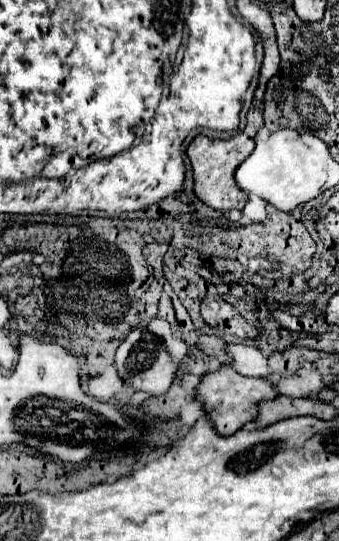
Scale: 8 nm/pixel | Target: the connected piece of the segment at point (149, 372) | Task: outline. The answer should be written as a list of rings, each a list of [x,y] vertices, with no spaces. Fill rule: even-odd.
[[[133,329],[127,335],[127,339],[119,345],[117,355],[115,355],[115,363],[117,363],[119,375],[123,381],[133,385],[133,389],[145,391],[149,395],[165,393],[177,377],[177,363],[173,359],[173,355],[169,353],[165,341],[159,335],[151,333],[149,329]]]

